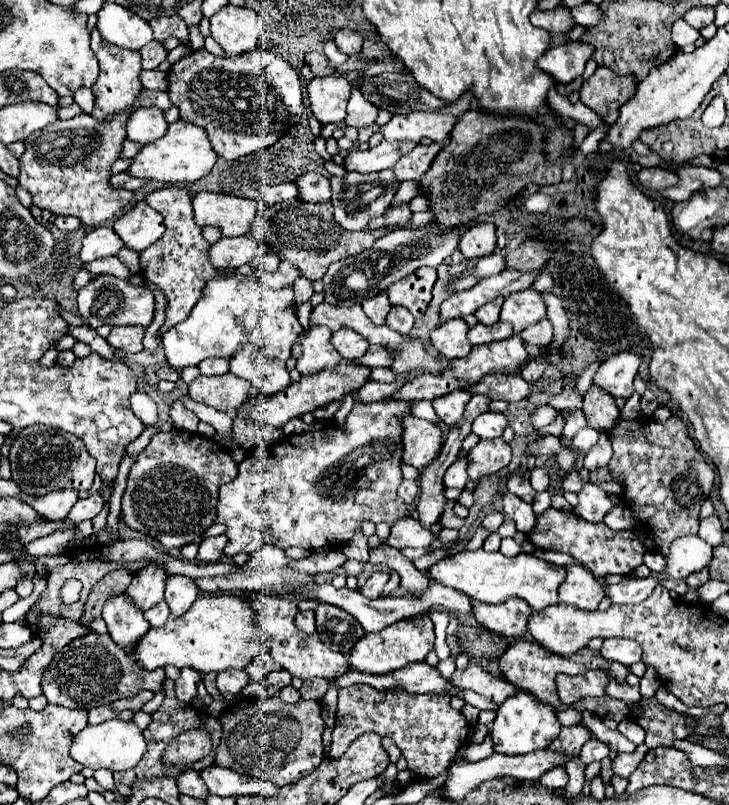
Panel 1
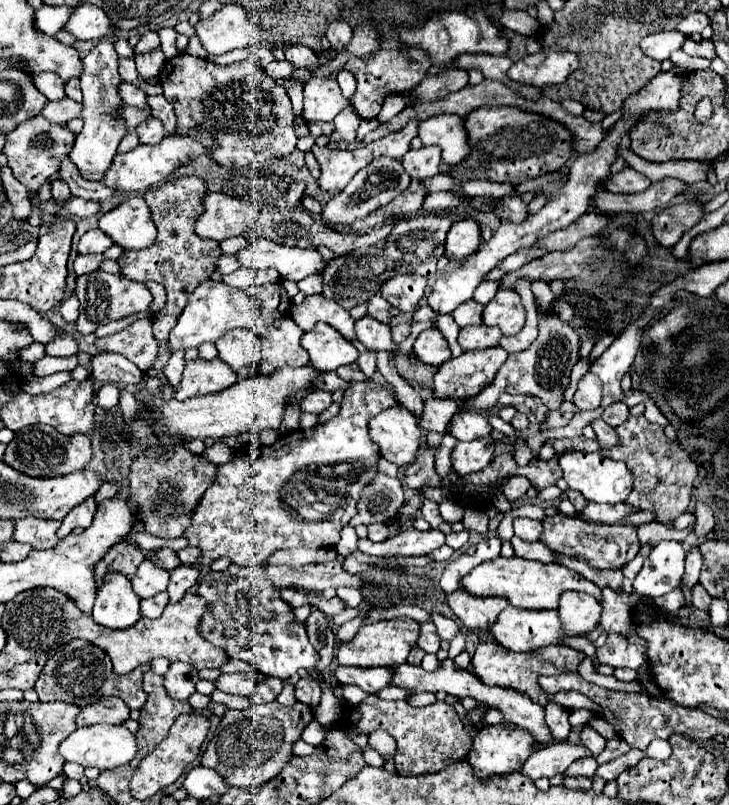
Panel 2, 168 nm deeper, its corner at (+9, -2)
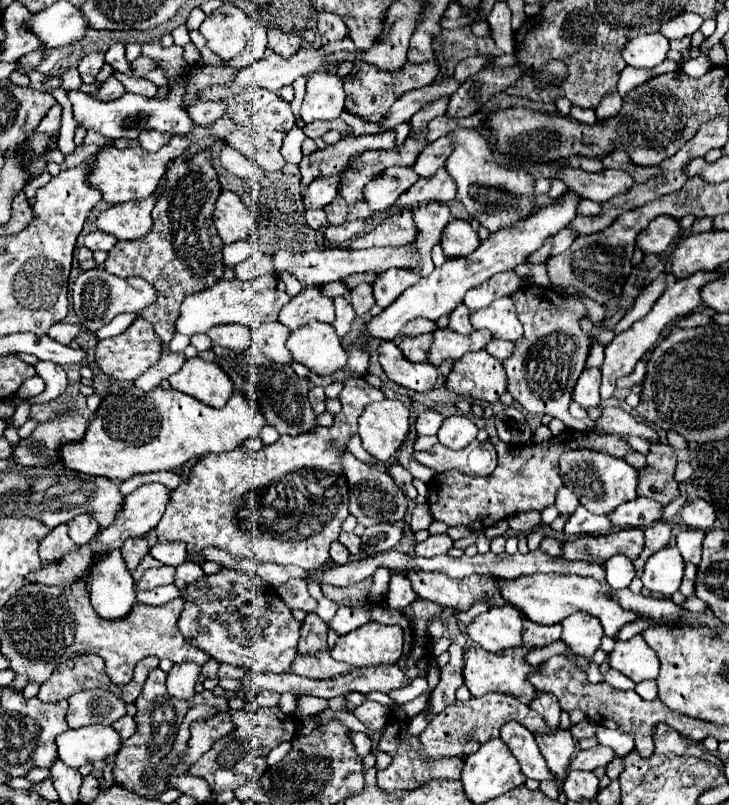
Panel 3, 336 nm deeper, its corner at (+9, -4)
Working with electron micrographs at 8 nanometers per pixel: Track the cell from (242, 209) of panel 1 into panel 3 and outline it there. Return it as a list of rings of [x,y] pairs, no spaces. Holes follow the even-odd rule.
[[[224,190],[220,194],[212,220],[224,244],[244,240],[256,230],[254,212],[230,190]]]

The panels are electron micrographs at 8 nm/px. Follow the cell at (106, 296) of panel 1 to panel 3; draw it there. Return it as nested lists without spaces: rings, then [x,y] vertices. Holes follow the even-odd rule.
[[[102,266],[80,274],[72,286],[74,310],[80,318],[80,324],[90,332],[100,330],[104,324],[108,324],[118,314],[140,312],[142,308],[148,308],[154,300],[156,300],[156,290],[146,280],[142,280],[142,278],[118,278],[114,274],[108,274]]]

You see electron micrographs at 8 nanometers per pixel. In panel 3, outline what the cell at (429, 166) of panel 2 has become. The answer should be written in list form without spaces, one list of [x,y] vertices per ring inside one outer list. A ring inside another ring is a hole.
[[[438,138],[436,142],[430,142],[418,156],[416,164],[412,166],[418,176],[432,176],[438,168],[442,168],[448,160],[448,156],[452,154],[452,140]]]

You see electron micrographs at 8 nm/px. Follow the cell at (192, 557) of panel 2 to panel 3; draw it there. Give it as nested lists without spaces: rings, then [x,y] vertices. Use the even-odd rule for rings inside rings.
[[[156,542],[152,548],[150,548],[150,554],[160,560],[162,564],[168,564],[168,566],[178,566],[182,562],[186,562],[186,548],[184,544],[180,542],[172,542],[172,544],[162,544],[162,542]]]

